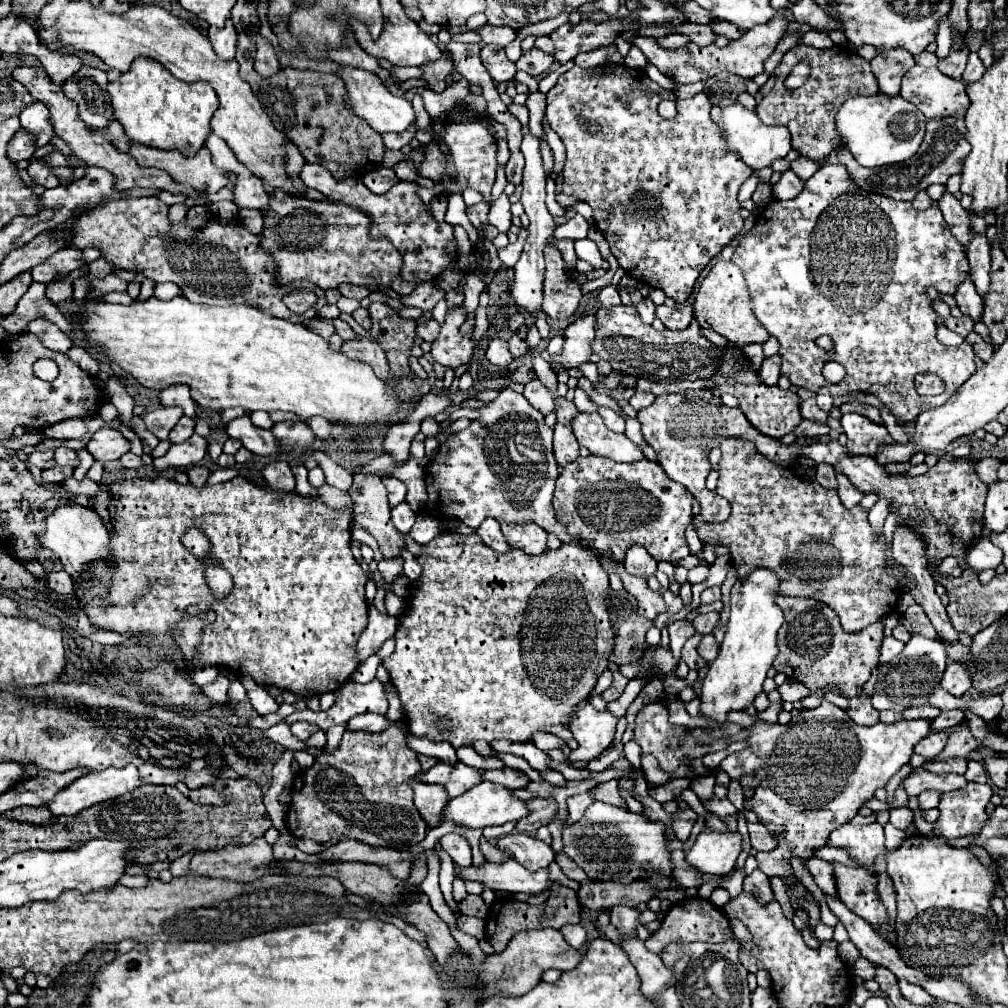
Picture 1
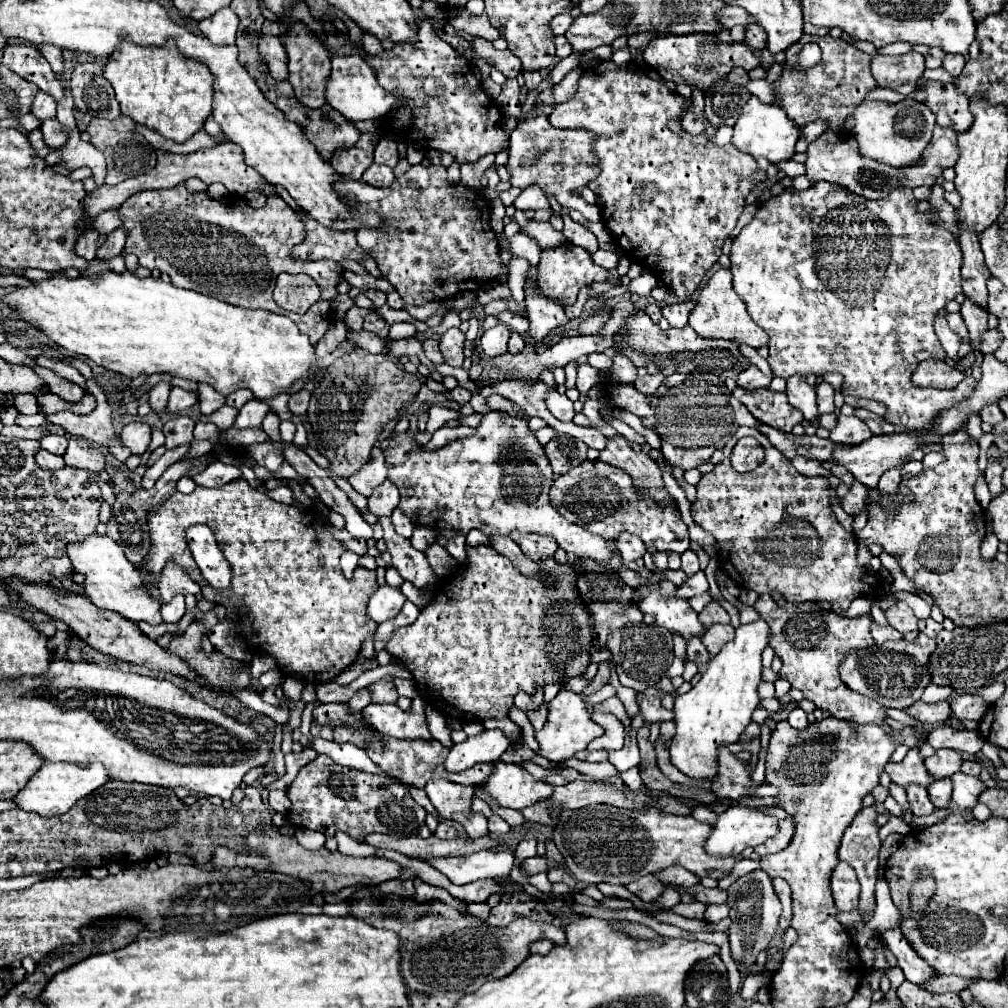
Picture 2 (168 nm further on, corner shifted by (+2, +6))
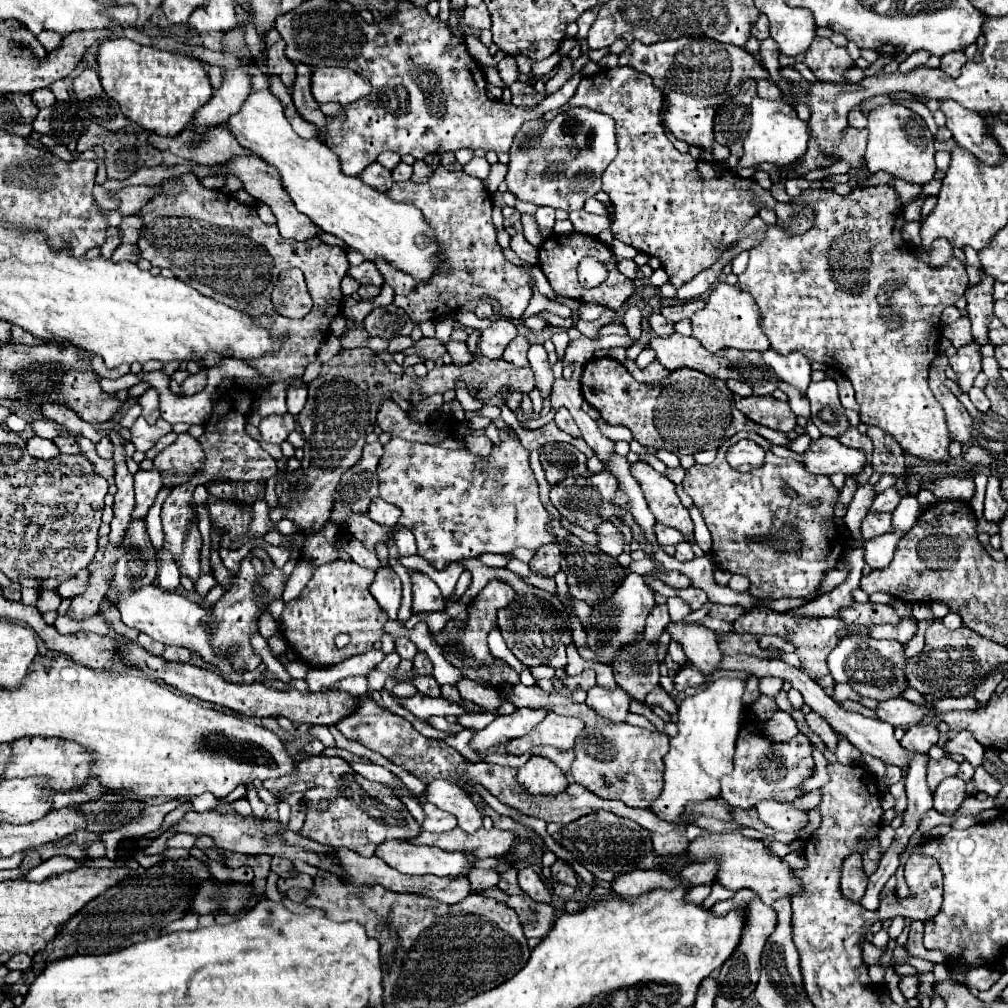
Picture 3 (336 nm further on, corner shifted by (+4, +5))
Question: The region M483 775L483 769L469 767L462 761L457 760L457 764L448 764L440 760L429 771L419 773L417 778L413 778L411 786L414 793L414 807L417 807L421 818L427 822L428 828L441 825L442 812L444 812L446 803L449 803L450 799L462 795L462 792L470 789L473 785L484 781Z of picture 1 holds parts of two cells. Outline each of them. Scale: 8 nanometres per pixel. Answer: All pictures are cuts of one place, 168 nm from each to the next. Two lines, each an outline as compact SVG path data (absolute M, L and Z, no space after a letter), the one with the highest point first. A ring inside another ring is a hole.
M440 760L429 771L419 773L417 778L423 783L445 786L449 797L454 798L484 781L483 775L483 769L469 767L462 761L457 760L457 764L448 764Z
M413 778L414 807L417 807L421 818L427 822L428 828L442 824L442 812L446 803L452 799L449 797L445 786L423 783L419 778Z

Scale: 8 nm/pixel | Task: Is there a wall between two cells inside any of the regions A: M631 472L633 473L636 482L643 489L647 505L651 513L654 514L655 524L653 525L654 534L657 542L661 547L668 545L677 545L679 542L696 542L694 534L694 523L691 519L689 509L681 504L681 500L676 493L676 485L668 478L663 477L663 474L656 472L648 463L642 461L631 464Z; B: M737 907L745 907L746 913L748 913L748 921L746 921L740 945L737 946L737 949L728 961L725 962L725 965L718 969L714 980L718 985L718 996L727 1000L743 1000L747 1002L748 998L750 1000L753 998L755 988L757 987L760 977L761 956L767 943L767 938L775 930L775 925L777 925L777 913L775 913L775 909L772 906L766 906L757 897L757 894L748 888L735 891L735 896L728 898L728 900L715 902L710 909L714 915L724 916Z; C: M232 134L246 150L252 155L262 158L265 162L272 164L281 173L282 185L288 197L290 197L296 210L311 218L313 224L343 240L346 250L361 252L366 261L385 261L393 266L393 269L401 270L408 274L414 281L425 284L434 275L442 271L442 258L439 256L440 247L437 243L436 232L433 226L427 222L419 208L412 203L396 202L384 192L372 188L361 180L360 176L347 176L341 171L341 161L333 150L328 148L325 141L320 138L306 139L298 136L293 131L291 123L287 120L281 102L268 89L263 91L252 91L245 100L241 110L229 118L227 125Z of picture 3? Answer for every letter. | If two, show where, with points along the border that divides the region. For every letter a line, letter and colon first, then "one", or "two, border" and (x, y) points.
A: two, border (656, 521), (676, 529), (683, 536), (684, 540)
B: one
C: one

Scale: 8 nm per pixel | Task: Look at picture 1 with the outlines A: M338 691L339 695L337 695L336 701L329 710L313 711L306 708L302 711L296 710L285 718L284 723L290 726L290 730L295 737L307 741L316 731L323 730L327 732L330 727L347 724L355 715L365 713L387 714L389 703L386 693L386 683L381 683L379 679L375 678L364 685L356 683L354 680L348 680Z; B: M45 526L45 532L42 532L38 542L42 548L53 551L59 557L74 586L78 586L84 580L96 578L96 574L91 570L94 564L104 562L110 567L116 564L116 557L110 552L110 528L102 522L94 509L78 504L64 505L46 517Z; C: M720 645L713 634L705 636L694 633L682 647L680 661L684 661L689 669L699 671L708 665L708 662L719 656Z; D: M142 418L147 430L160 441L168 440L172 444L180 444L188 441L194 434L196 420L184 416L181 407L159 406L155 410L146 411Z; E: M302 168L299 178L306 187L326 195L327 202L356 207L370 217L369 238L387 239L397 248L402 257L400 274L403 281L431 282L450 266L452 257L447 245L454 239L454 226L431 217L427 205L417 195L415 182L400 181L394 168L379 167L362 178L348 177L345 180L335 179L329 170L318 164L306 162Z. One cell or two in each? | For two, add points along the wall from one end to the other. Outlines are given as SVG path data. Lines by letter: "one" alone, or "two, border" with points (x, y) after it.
A: two, border (290, 726), (296, 721), (305, 720), (312, 722), (320, 729)
B: one
C: two, border (703, 636), (698, 642), (697, 651), (708, 661)
D: two, border (184, 416), (172, 427), (167, 435), (168, 439)
E: two, border (362, 178), (362, 181), (371, 190), (379, 194), (389, 190), (399, 181)

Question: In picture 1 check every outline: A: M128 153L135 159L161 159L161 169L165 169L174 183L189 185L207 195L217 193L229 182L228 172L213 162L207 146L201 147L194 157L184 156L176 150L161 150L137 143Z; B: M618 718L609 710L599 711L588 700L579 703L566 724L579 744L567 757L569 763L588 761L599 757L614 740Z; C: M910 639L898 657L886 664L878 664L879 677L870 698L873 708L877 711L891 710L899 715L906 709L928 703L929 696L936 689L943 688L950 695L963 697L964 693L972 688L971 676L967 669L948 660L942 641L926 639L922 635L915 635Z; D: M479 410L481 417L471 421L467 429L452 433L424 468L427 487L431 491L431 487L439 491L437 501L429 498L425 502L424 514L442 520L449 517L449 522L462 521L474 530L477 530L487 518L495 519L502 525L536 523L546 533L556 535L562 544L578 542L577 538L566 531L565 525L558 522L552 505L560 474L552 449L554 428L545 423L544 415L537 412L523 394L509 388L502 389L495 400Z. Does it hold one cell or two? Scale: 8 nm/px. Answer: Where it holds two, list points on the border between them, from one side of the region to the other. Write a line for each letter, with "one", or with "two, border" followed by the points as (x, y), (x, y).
A: one
B: one
C: two, border (949, 661), (940, 678), (940, 687)
D: one

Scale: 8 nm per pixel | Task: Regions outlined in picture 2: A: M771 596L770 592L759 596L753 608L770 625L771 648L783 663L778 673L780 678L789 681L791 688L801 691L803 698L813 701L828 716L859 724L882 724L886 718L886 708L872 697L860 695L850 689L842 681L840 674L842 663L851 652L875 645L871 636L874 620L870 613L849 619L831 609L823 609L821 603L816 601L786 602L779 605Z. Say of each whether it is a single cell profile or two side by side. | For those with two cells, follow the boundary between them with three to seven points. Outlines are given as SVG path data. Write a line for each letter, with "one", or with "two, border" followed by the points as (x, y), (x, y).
A: one

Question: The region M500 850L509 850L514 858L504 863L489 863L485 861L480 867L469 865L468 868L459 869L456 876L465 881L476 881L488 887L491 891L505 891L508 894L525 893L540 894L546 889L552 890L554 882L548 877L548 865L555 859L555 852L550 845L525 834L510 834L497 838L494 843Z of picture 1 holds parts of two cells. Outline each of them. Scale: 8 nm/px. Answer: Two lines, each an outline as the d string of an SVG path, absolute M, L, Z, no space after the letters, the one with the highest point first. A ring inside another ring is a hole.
M525 834L503 836L494 844L500 850L509 850L515 861L531 872L546 869L555 859L550 845Z
M515 858L504 863L485 861L480 867L469 865L459 869L456 876L465 881L476 881L491 891L505 891L508 894L540 894L546 889L552 890L554 882L548 877L548 869L531 872L520 865Z

